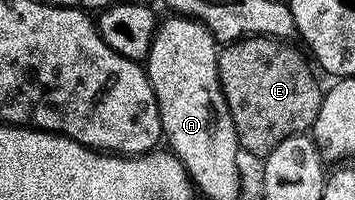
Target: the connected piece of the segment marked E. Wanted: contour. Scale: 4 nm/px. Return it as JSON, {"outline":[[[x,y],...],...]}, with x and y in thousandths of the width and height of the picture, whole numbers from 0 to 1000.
{"outline":[[[710,175],[665,210],[642,215],[620,245],[614,380],[648,575],[656,585],[659,650],[676,745],[744,790],[758,760],[820,675],[868,655],[887,615],[910,495],[910,440],[899,430],[873,330],[851,270],[794,195],[755,190],[749,175]]]}

